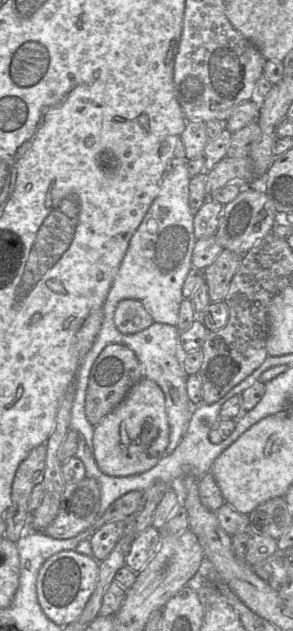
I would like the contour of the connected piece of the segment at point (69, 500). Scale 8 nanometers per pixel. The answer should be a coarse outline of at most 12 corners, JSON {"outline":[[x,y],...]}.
{"outline":[[89,477],[65,489],[44,533],[70,539],[98,517],[100,488]]}

